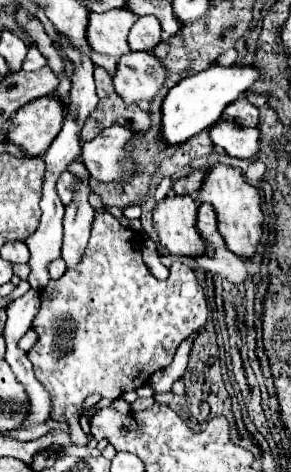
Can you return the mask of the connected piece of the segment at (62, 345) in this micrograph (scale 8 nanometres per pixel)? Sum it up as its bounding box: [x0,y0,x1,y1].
[28,193,208,446]

